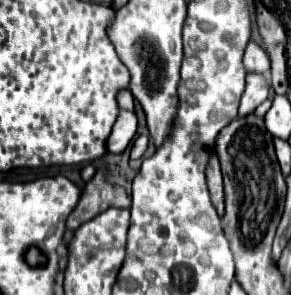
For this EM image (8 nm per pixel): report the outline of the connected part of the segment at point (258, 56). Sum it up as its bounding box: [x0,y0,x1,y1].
[244,43,270,73]

